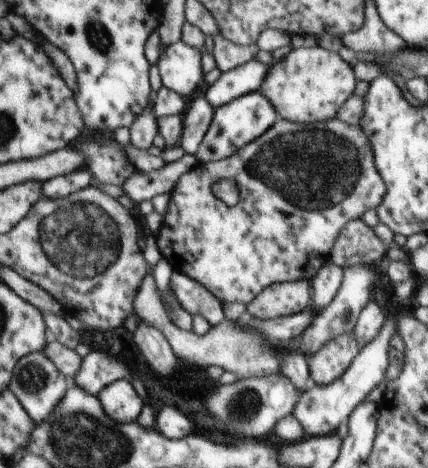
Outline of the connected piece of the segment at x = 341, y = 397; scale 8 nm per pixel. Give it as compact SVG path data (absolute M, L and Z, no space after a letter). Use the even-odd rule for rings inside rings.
M392 317L385 319L376 338L368 343L356 355L346 372L332 384L326 386L316 385L310 390L302 392L298 402L291 412L292 416L300 422L307 437L321 437L336 433L336 429L344 420L349 420L352 411L363 402L364 398L380 384L386 381L385 374L389 363L389 346L392 337L397 334L397 320Z

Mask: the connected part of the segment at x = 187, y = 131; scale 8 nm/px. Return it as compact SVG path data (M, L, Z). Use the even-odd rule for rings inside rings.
M205 98L192 100L192 106L185 110L183 115L183 131L179 145L185 154L194 155L198 152L202 139L213 119L214 109Z

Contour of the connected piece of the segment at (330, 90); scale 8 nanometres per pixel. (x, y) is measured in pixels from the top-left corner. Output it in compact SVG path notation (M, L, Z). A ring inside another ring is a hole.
M317 44L309 48L293 48L269 66L265 81L256 91L271 101L280 118L308 124L333 119L342 104L353 95L355 84L356 77L351 63L342 60L338 53Z

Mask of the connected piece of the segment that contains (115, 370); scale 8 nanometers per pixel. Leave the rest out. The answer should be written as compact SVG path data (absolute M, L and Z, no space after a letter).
M91 350L82 359L78 372L73 376L73 383L96 397L105 386L129 378L129 374L121 358Z

